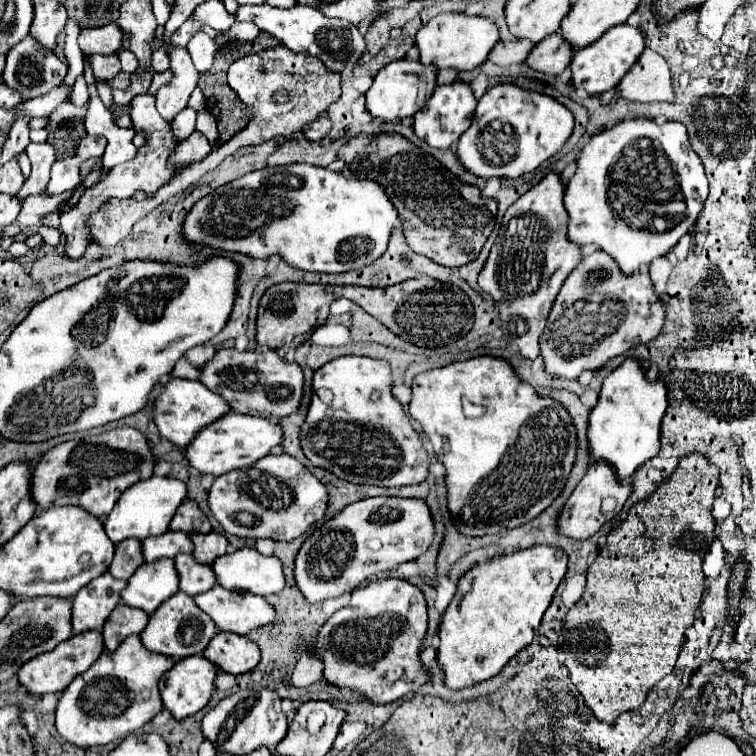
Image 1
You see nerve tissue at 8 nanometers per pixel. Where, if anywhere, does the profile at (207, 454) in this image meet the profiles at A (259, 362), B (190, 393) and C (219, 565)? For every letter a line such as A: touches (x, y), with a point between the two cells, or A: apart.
A: touches (255, 415)
B: touches (206, 426)
C: apart

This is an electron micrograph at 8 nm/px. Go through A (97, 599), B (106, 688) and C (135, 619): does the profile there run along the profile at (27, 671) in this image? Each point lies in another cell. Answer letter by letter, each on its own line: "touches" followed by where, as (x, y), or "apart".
A: touches (89, 630)
B: touches (83, 671)
C: touches (103, 640)

